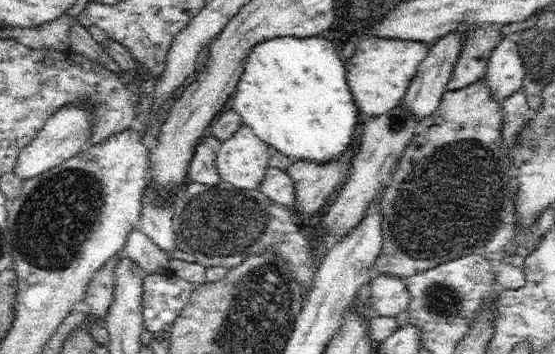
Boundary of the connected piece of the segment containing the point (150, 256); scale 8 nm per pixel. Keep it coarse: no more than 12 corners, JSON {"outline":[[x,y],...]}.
{"outline":[[139,228],[130,231],[119,257],[147,275],[165,273],[168,255]]}

